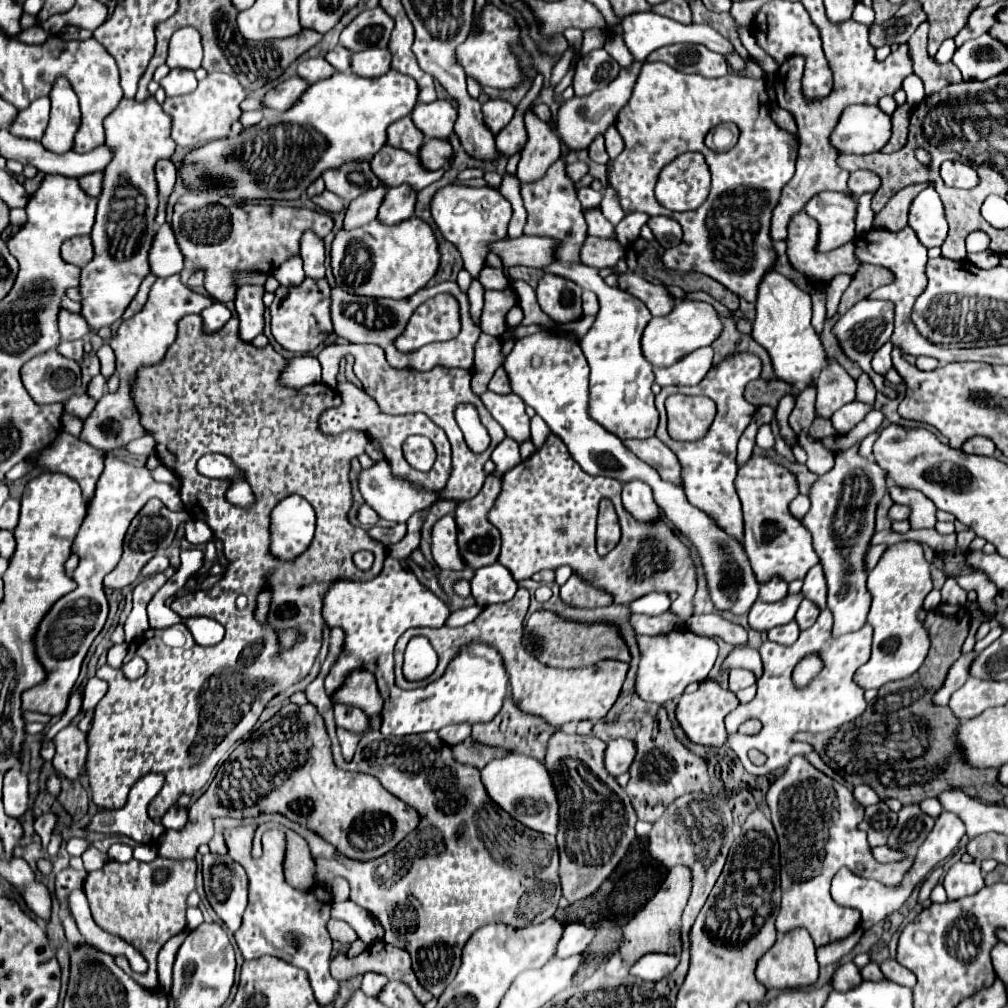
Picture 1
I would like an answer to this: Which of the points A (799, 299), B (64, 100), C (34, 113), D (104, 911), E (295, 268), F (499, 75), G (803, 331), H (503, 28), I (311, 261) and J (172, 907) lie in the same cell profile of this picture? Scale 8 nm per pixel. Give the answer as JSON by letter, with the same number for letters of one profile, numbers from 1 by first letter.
{"A":1,"B":2,"C":3,"D":4,"E":5,"F":6,"G":1,"H":6,"I":7,"J":4}

